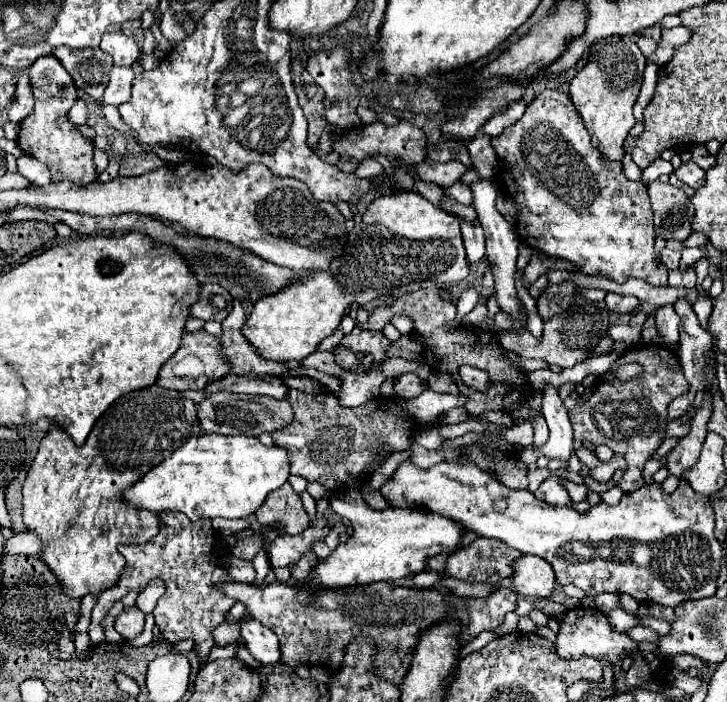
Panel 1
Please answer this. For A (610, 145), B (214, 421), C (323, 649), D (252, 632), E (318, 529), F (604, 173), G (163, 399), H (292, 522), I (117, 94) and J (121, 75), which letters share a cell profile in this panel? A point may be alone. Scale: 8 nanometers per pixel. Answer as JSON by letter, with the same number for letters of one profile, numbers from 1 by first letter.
{"A":1,"B":2,"C":3,"D":4,"E":5,"F":6,"G":7,"H":8,"I":9,"J":9}

